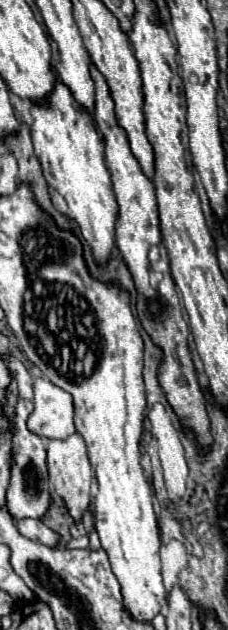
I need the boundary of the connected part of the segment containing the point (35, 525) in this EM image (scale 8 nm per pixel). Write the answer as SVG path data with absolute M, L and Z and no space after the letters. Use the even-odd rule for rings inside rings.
M18 520L16 528L22 536L46 546L56 546L60 542L60 536L52 532L48 526L44 526L42 520Z

